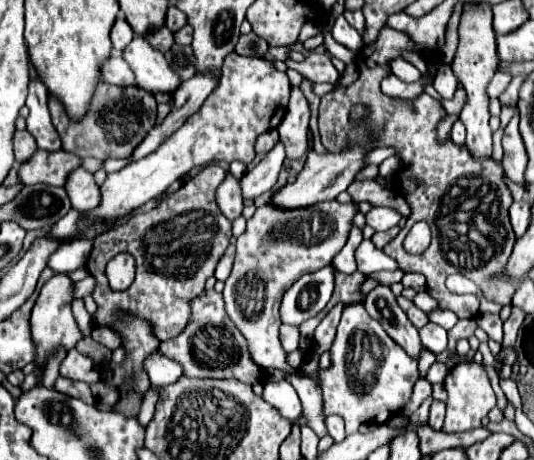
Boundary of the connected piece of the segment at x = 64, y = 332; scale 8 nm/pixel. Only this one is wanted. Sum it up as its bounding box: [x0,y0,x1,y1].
[31,272,81,368]

